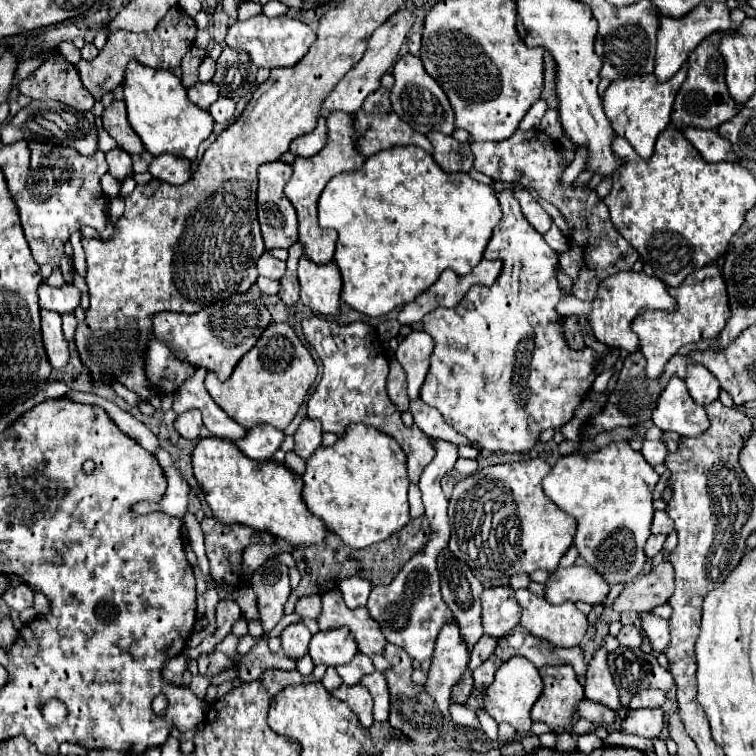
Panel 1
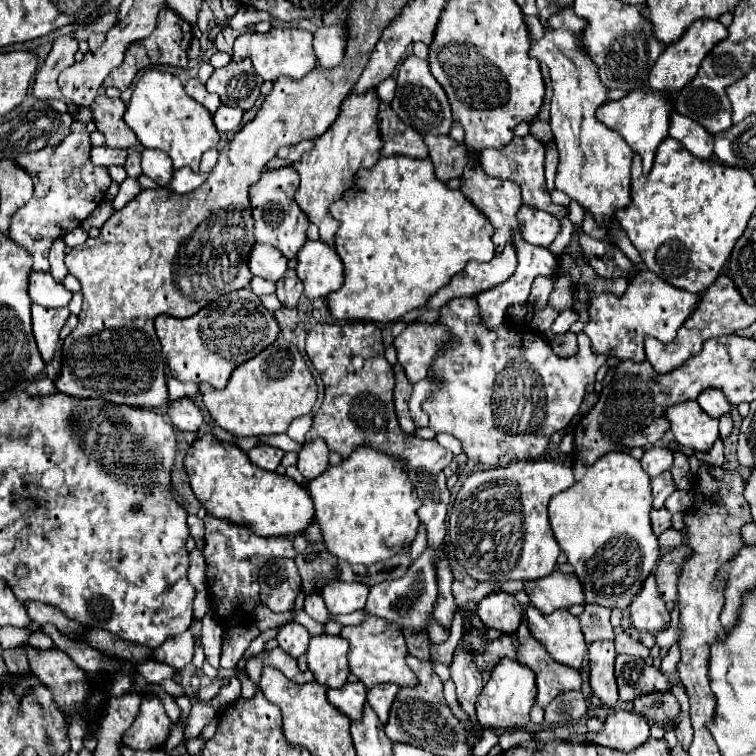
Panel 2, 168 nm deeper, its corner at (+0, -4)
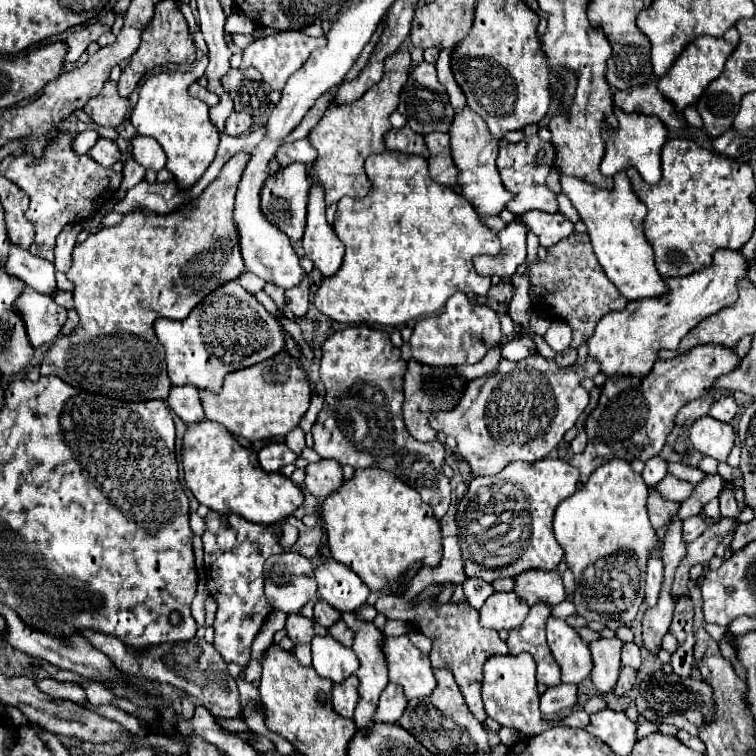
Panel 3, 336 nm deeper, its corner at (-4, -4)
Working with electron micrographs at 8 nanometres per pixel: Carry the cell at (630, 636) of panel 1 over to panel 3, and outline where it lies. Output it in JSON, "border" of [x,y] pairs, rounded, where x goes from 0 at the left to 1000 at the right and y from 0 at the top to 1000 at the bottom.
{"border":[[[828,851],[823,856],[823,880],[833,880],[839,885],[847,882],[847,856],[841,851]]]}

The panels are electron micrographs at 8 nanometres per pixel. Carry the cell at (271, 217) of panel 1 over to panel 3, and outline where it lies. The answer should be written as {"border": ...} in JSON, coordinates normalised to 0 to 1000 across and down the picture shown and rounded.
{"border":[[[389,216],[381,221],[373,221],[368,229],[357,231],[347,247],[344,255],[344,276],[347,284],[362,298],[368,300],[373,308],[381,311],[389,332],[394,340],[402,340],[399,332],[399,311],[402,311],[402,300],[405,300],[405,271],[407,271],[407,253],[410,253],[410,237],[405,229],[405,218],[399,216]]]}

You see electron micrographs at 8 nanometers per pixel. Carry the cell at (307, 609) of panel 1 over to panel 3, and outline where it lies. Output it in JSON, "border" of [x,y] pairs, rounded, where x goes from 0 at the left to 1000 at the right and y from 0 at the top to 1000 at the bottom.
{"border":[[[421,792],[418,800],[415,800],[415,819],[429,827],[429,829],[437,829],[439,824],[444,824],[452,813],[444,808],[444,806],[437,806],[437,800],[431,800],[431,795]]]}

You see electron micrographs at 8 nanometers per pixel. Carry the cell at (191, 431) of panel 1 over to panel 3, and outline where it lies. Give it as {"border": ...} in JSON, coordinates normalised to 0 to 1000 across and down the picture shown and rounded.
{"border":[[[254,509],[228,512],[220,530],[222,530],[225,541],[228,541],[246,562],[257,562],[257,560],[265,560],[265,557],[270,554],[267,533],[265,533],[265,528],[262,528],[262,515],[257,515]]]}

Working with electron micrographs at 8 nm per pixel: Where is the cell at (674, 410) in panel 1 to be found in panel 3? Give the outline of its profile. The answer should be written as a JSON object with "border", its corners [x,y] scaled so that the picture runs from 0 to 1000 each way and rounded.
{"border":[[[939,549],[926,552],[910,567],[913,589],[929,602],[944,604],[947,610],[960,610],[971,589],[971,567],[963,560],[944,557]]]}

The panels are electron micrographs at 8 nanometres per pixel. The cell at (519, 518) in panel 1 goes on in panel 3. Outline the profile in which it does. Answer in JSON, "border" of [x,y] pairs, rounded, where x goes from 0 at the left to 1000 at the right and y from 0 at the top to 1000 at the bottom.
{"border":[[[717,607],[709,612],[680,610],[656,628],[627,631],[606,668],[603,681],[606,718],[614,739],[616,763],[630,763],[651,771],[664,763],[685,763],[688,758],[701,753],[720,753],[720,755],[735,753],[746,737],[746,729],[733,710],[730,684],[738,665],[762,649],[762,639],[765,639],[765,623],[754,612],[746,612],[743,607]]]}

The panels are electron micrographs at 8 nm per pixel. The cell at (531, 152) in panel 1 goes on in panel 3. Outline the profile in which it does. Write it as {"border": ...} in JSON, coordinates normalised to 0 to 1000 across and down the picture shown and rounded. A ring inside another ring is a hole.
{"border":[[[712,179],[693,181],[685,192],[683,189],[675,189],[669,184],[661,187],[661,205],[659,205],[656,218],[659,218],[659,226],[661,226],[661,234],[664,234],[667,247],[675,255],[680,255],[680,263],[669,274],[672,279],[677,279],[683,284],[690,284],[690,282],[704,279],[704,276],[714,276],[714,279],[725,279],[725,282],[738,279],[735,255],[730,255],[722,247],[722,242],[720,242],[722,239],[722,231],[728,229],[730,213],[733,213],[733,194],[730,194],[730,189],[717,187]],[[714,200],[720,200],[720,208],[717,210],[712,210],[712,202]]]}

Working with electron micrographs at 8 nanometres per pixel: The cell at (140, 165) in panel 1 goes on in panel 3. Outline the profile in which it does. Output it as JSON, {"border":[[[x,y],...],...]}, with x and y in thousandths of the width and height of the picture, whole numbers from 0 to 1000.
{"border":[[[169,208],[167,216],[164,216],[161,245],[159,245],[159,250],[161,250],[161,253],[175,250],[180,242],[185,242],[185,239],[190,237],[190,229],[193,229],[193,224],[188,224],[188,218],[183,218],[177,208]]]}

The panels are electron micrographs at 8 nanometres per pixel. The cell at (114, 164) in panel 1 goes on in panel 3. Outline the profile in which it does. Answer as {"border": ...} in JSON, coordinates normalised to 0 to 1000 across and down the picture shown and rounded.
{"border":[[[132,181],[130,189],[119,197],[116,202],[122,210],[127,210],[127,216],[138,218],[138,221],[148,221],[153,213],[159,213],[159,197],[148,184],[138,184]]]}

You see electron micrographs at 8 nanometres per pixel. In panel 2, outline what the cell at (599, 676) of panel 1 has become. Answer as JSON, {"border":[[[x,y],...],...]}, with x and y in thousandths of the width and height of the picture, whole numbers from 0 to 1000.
{"border":[[[786,848],[778,856],[779,903],[788,922],[799,927],[799,933],[812,935],[817,927],[817,909],[812,896],[812,872],[815,858],[812,848]]]}

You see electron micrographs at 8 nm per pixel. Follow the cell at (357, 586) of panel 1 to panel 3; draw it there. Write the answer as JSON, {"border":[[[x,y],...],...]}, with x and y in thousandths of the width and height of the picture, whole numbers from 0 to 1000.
{"border":[[[439,737],[415,758],[421,769],[421,790],[450,811],[466,811],[479,803],[489,787],[487,774],[466,758],[466,753],[458,753],[458,747],[444,745]]]}

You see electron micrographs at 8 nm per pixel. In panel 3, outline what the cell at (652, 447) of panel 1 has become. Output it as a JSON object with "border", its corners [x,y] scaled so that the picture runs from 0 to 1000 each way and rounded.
{"border":[[[868,602],[868,604],[862,604],[862,607],[854,610],[852,623],[849,623],[849,631],[852,631],[854,642],[865,644],[873,634],[878,634],[881,626],[884,626],[884,610],[878,604]]]}

